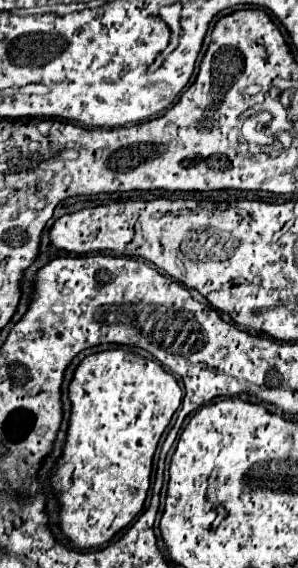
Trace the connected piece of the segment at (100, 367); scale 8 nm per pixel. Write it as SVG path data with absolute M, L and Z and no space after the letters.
M116 348L86 356L74 372L68 394L72 402L70 426L64 454L52 476L52 486L58 490L62 502L62 532L76 548L88 550L110 542L142 510L150 486L152 458L160 436L182 402L182 390L176 378L164 372L158 362Z

